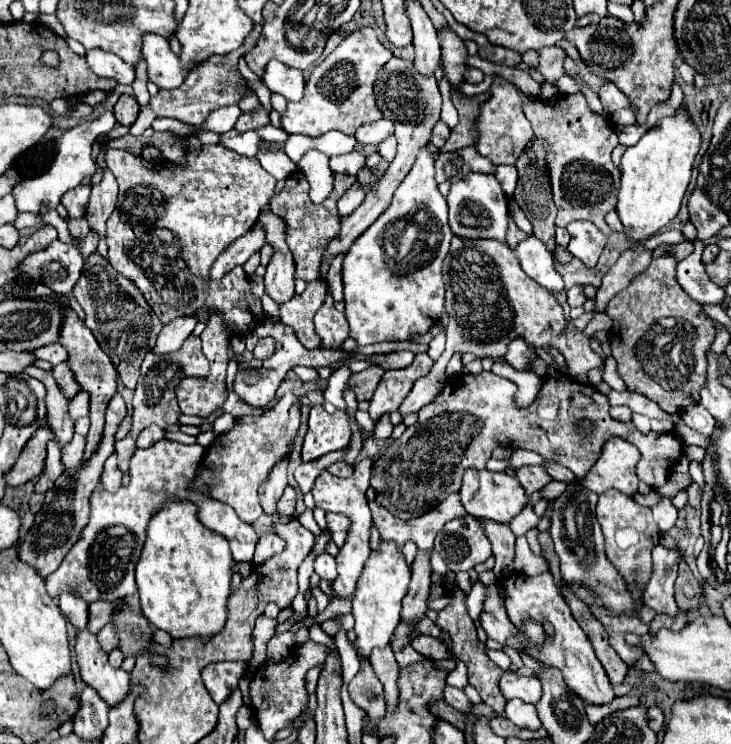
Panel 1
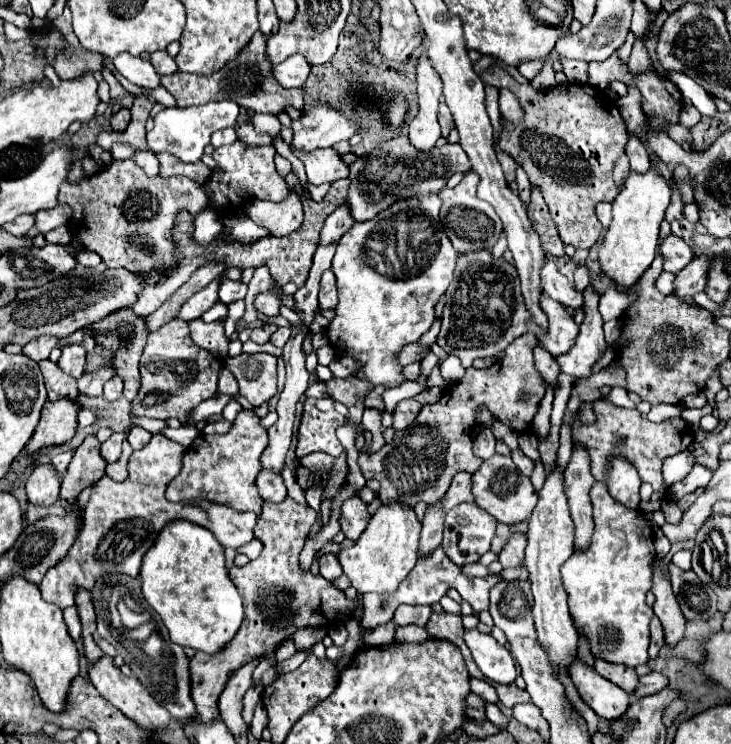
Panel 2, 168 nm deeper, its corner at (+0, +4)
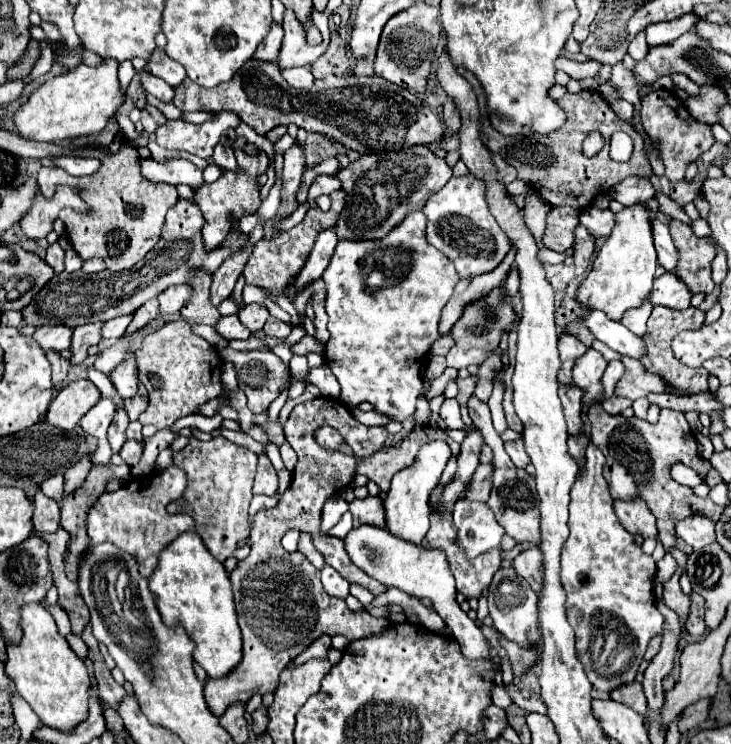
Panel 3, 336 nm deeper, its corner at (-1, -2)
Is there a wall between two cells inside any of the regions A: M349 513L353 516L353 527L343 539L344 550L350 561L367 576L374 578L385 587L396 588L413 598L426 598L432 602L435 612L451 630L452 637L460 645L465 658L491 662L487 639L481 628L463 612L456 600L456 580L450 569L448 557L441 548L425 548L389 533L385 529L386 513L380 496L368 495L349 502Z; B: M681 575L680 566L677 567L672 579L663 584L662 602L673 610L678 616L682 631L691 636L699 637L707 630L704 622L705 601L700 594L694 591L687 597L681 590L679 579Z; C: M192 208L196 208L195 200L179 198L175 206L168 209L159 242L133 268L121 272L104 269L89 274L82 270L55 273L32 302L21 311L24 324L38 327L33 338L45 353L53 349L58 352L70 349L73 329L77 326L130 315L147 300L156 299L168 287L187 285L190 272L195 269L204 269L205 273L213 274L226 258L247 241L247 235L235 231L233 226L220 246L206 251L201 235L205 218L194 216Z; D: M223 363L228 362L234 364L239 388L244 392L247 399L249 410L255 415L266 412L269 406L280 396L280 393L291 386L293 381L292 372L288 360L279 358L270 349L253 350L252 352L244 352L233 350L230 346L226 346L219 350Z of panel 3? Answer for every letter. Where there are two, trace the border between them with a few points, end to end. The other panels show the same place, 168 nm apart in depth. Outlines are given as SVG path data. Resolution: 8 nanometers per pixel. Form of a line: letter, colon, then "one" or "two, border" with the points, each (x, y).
A: two, border (353, 527), (360, 524), (371, 524), (384, 528)
B: two, border (689, 596), (690, 607), (684, 624), (685, 630)
C: two, border (38, 327), (46, 324), (63, 324), (73, 328)
D: one

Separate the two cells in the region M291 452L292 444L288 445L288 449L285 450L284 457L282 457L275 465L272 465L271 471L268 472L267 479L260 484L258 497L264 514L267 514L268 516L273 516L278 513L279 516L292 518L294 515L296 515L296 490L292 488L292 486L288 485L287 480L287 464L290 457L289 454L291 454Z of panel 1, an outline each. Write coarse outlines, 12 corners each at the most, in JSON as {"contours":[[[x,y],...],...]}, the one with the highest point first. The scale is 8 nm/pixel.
{"contours":[[[284,457],[260,484],[258,497],[264,514],[276,514],[276,501],[288,485],[287,467]],[[287,485],[276,501],[276,513],[285,518],[296,515],[296,490]]]}

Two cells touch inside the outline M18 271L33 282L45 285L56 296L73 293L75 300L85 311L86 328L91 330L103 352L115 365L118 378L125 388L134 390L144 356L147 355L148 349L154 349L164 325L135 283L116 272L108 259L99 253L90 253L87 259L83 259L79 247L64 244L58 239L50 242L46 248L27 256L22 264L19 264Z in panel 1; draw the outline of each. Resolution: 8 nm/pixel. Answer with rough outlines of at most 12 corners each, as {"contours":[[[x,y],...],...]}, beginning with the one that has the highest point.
{"contours":[[[55,239],[18,271],[60,296],[83,266],[79,247]],[[97,252],[72,293],[125,388],[164,324]]]}

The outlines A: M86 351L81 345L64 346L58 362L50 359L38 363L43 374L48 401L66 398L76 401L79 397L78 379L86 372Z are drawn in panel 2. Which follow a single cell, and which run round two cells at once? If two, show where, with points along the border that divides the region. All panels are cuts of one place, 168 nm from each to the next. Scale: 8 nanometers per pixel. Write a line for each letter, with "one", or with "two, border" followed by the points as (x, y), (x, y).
A: two, border (55, 363), (66, 373), (77, 379)

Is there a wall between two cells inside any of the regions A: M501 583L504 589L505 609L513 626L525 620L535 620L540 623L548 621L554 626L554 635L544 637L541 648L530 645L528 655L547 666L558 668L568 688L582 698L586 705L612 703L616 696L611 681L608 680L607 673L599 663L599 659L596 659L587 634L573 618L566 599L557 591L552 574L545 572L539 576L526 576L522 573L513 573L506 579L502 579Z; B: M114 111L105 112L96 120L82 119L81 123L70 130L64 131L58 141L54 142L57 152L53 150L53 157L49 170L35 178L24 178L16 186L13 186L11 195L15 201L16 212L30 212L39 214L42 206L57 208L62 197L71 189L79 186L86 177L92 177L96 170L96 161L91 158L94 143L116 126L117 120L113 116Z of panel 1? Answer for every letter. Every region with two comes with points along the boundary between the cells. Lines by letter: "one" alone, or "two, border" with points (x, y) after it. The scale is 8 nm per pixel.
A: one
B: one

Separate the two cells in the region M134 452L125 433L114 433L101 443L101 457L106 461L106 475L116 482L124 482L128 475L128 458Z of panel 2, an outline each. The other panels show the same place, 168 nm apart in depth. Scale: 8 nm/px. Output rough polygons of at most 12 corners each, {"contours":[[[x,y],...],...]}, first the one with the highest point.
{"contours":[[[114,433],[101,443],[107,466],[119,460],[125,433]],[[127,441],[117,462],[106,467],[106,475],[124,482],[128,475],[128,458],[134,452]]]}

